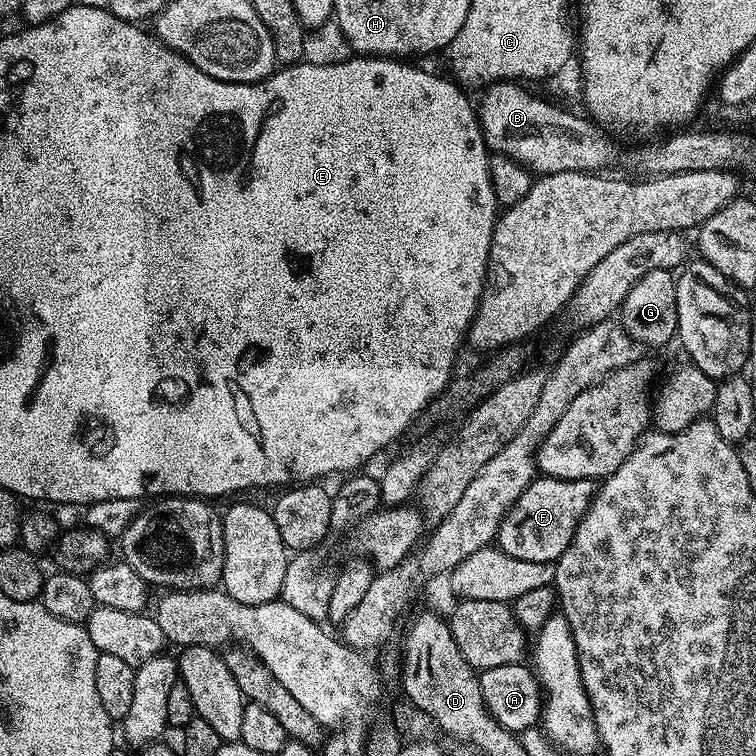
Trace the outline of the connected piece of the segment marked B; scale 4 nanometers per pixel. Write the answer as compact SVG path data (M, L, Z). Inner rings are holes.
M497 82L489 84L483 89L484 97L478 100L478 115L480 128L484 131L484 142L493 153L514 158L524 165L529 172L548 176L554 170L585 170L599 173L608 170L611 164L620 160L620 148L616 144L608 144L609 137L602 134L601 127L593 123L587 115L575 116L540 96L527 92L525 85L520 82Z

